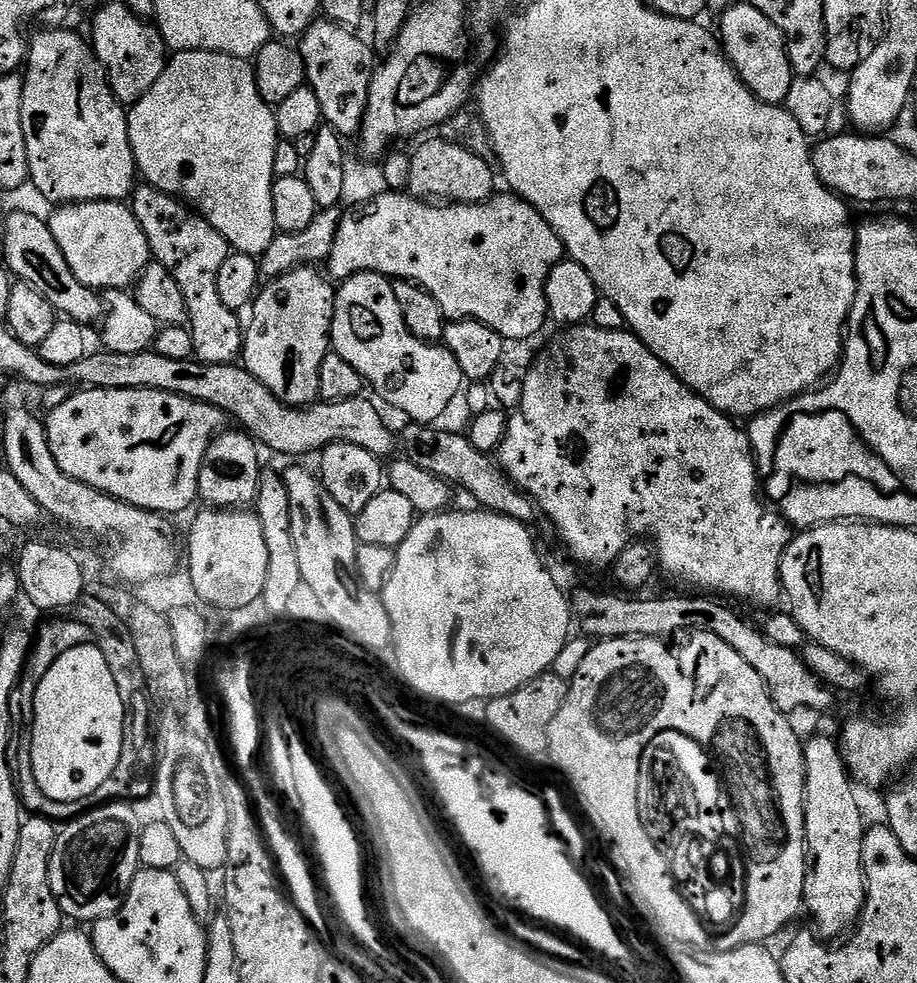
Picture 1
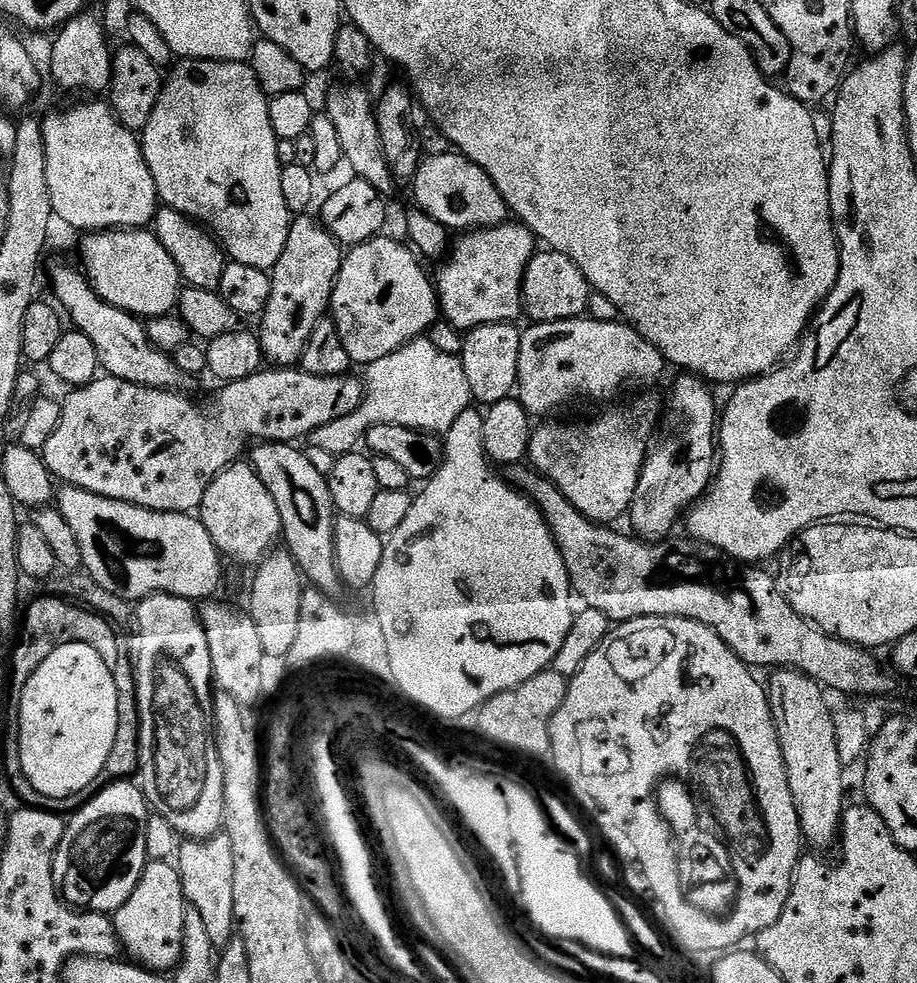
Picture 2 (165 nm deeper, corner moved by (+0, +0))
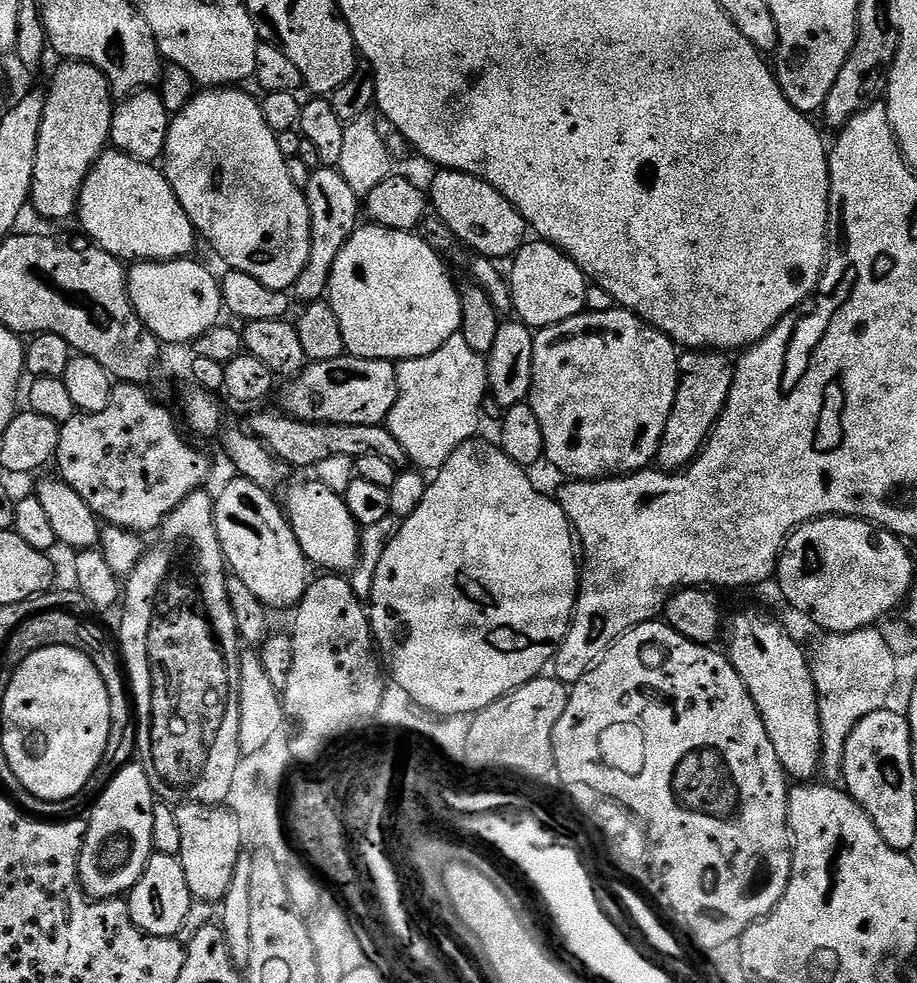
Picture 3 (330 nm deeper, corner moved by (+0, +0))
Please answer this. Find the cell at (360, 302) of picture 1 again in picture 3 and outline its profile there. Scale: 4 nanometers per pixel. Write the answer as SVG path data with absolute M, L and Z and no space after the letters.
M375 222L369 223L367 226L369 228L364 228L364 226L357 227L356 231L348 237L346 246L342 246L342 250L332 267L328 291L326 293L326 299L331 304L334 314L338 318L338 326L342 326L342 338L344 339L345 349L354 356L374 358L375 360L391 360L393 362L420 359L423 356L434 354L448 339L461 331L464 306L460 302L458 284L455 284L448 277L448 268L440 261L443 260L441 253L435 252L425 242L423 235L416 232L400 232L397 228L381 228Z

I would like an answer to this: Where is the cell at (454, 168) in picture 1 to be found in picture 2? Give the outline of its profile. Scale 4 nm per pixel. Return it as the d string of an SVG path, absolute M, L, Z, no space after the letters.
M455 150L441 157L421 159L410 187L416 195L415 207L449 230L496 228L510 216L506 202L498 194L494 182L490 182L490 174L486 174L482 166L470 162L470 158L461 156Z

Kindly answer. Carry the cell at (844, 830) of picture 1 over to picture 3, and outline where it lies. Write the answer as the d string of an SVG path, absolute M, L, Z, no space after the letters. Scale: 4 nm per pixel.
M744 612L732 620L732 641L726 655L754 698L785 773L796 782L811 781L820 770L822 726L809 653L800 649L799 642L778 621L760 612Z

